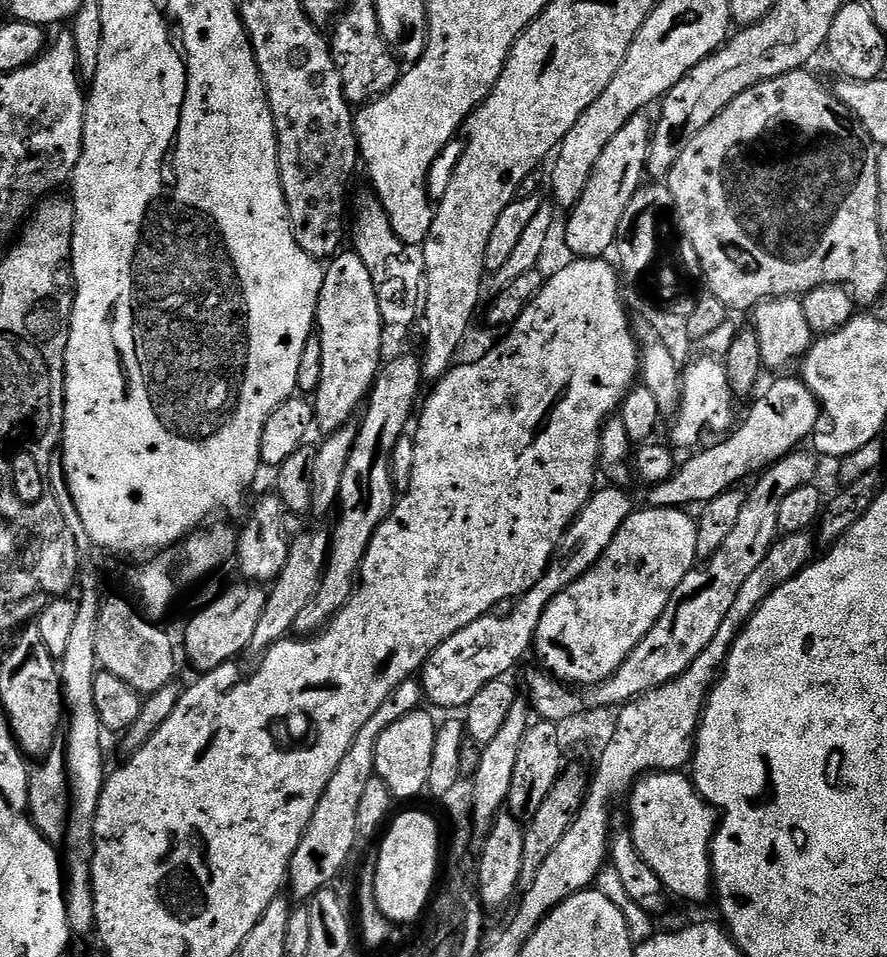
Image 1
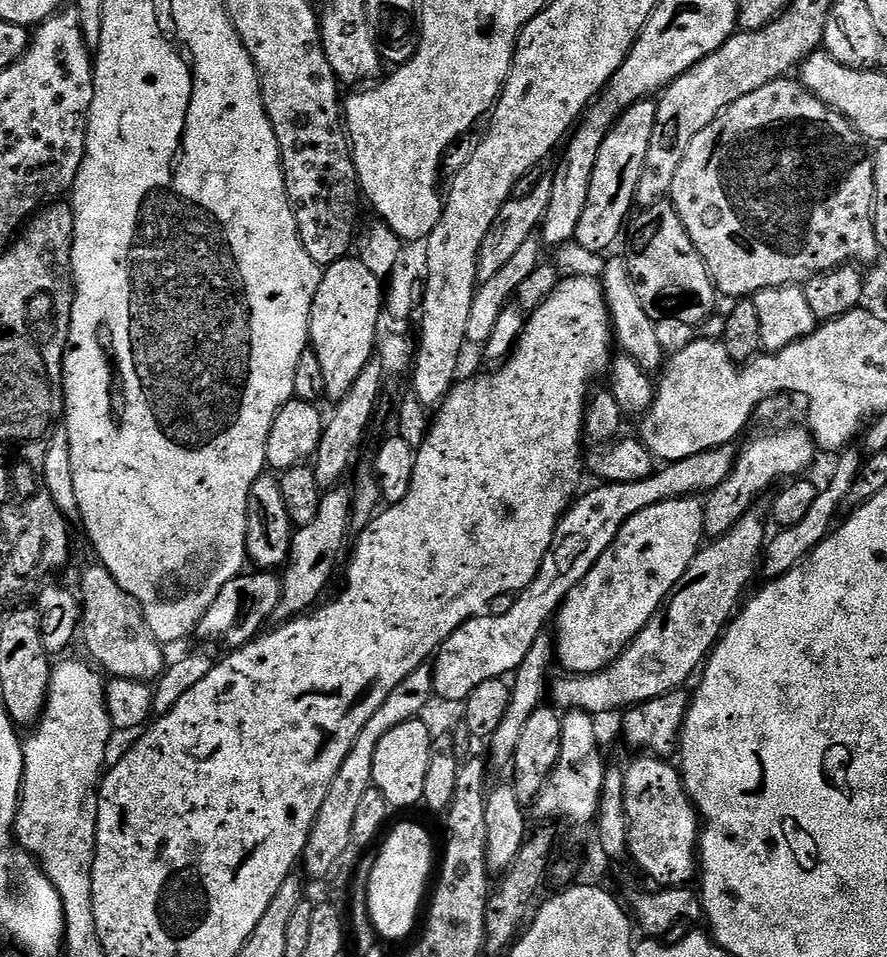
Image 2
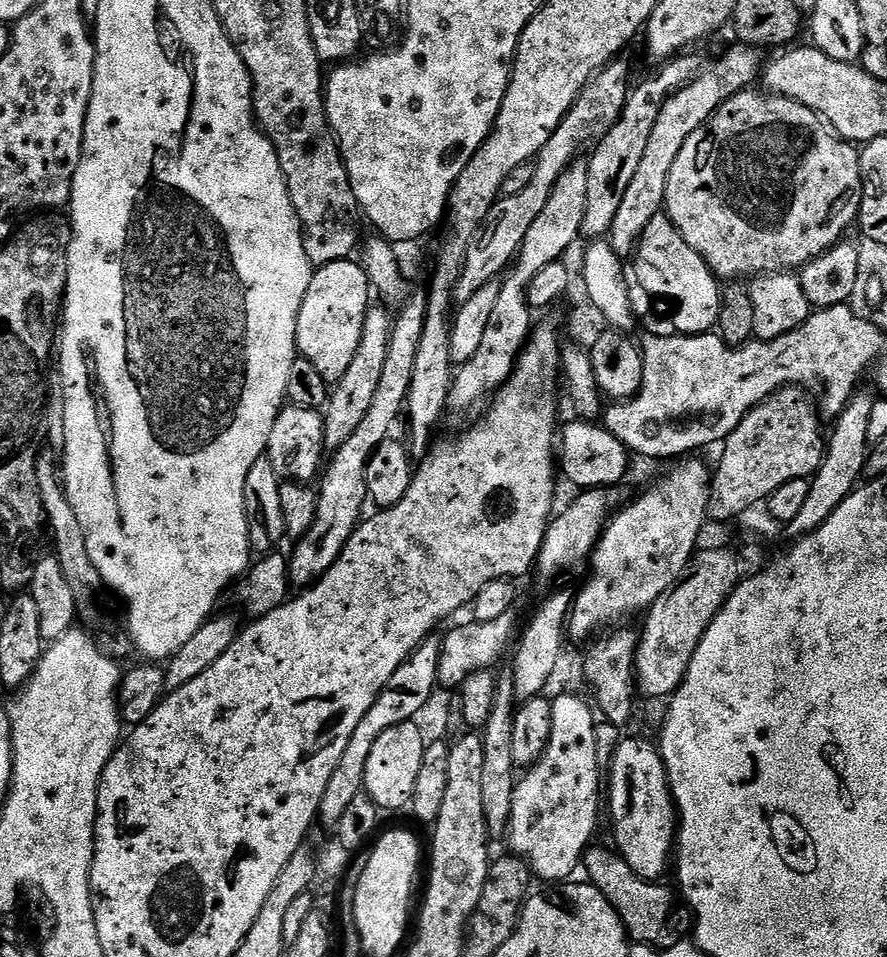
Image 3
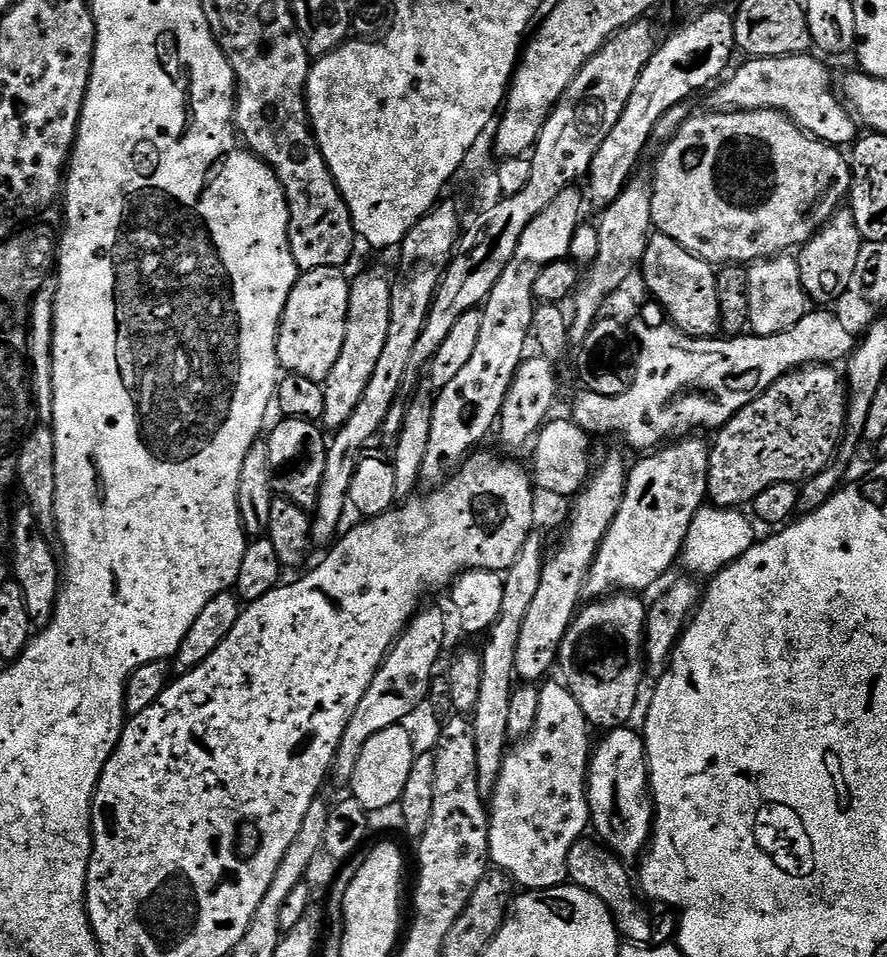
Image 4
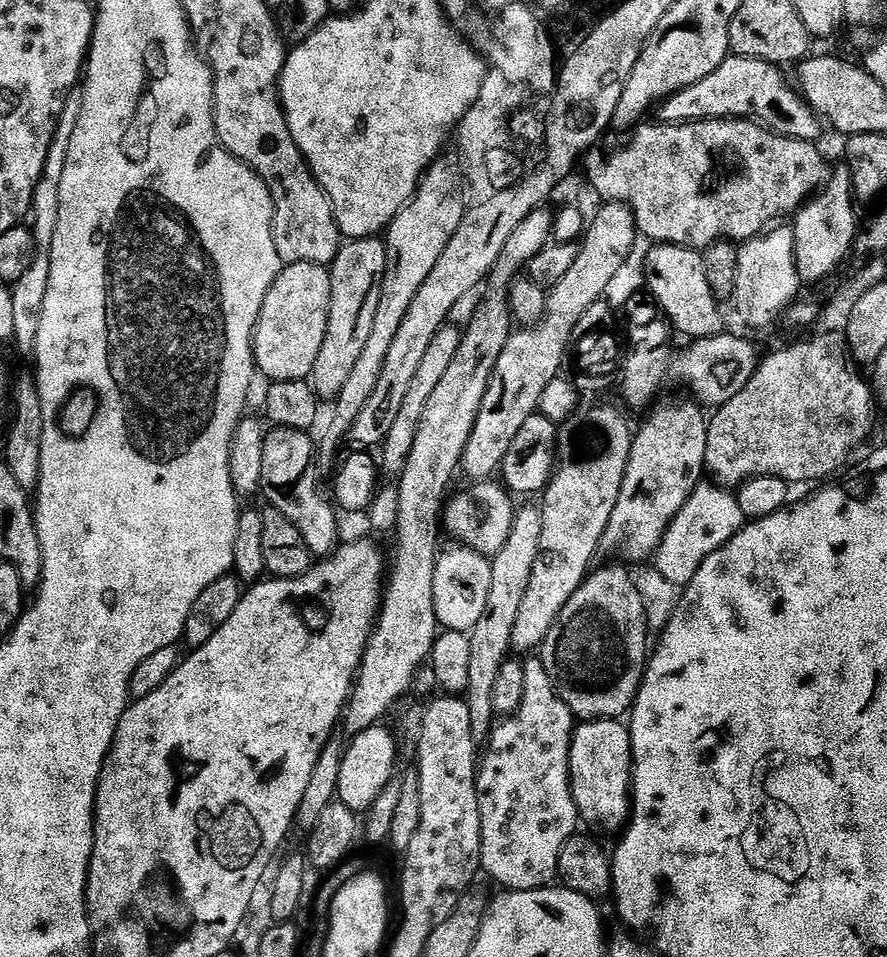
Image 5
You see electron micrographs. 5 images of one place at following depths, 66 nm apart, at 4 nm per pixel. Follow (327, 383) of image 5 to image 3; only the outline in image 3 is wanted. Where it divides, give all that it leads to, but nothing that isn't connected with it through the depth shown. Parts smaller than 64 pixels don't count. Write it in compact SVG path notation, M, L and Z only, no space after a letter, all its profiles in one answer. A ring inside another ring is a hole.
M376 306L369 307L364 316L364 329L360 345L354 354L354 362L350 362L346 374L342 374L342 378L335 381L322 412L325 445L339 446L343 444L354 434L354 430L362 422L363 416L374 400L375 390L378 388L379 378L382 376L382 368L386 364L389 335L390 316L388 318L387 314Z

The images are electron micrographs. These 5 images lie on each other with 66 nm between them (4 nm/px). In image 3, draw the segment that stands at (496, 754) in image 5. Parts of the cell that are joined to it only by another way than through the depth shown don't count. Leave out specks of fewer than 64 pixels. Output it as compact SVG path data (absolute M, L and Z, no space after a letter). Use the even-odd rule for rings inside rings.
M560 696L551 701L550 738L546 750L517 779L512 794L512 813L508 819L506 839L513 853L528 865L533 877L539 880L564 882L572 871L579 869L586 849L593 843L596 819L602 816L602 763L596 753L594 740L597 717L594 708L580 696Z

